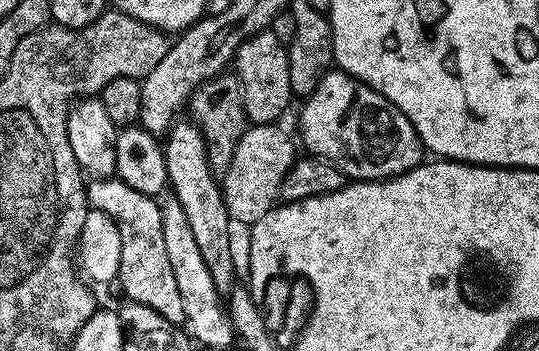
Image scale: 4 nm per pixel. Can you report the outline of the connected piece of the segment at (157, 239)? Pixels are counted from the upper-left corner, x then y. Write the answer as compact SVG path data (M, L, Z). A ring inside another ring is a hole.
M97 177L92 182L87 187L88 198L93 201L109 199L107 210L119 229L121 256L117 279L125 290L124 298L155 309L155 313L159 313L167 321L184 324L183 297L179 297L175 273L171 273L171 261L167 261L166 242L163 241L160 202L156 198L141 195L139 189L131 189L131 185L116 177Z

